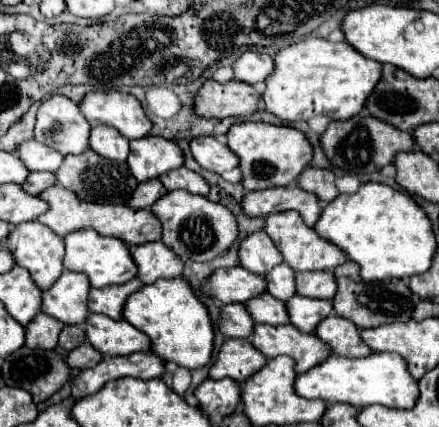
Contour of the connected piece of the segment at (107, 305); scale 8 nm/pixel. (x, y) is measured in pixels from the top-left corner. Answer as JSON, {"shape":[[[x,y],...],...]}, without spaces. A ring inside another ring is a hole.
{"shape":[[[132,278],[118,286],[104,286],[104,288],[92,288],[88,296],[88,310],[106,314],[114,320],[122,318],[122,306],[130,294],[142,288],[142,282],[138,278]]]}

